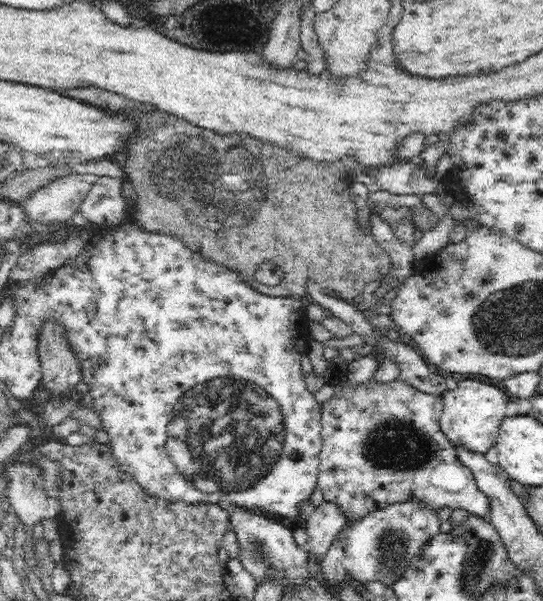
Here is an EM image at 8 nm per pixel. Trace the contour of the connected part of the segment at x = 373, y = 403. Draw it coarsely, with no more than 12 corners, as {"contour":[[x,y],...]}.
{"contour":[[329,368],[317,487],[354,522],[488,512],[443,396]]}

